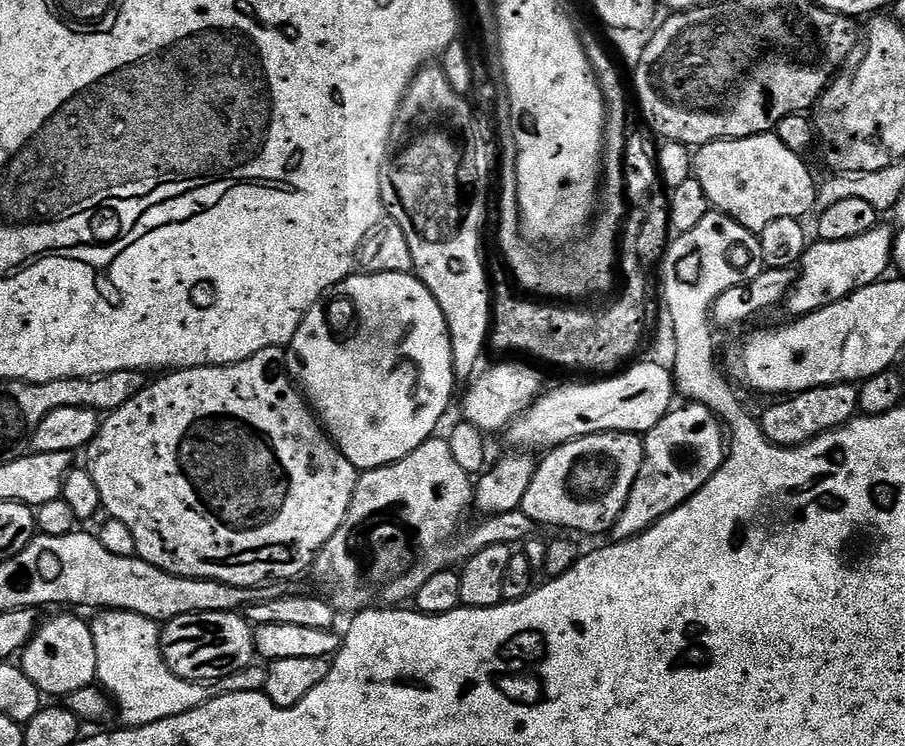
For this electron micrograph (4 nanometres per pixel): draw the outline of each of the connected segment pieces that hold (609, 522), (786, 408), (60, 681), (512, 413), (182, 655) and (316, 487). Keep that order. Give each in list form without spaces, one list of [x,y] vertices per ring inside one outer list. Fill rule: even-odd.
[[[635,432],[590,434],[586,438],[571,440],[553,448],[545,456],[548,457],[537,463],[534,482],[530,482],[530,490],[526,490],[526,498],[522,498],[519,511],[525,512],[537,526],[549,524],[552,528],[569,528],[572,532],[585,532],[588,536],[600,536],[603,532],[604,535],[611,533],[630,498],[630,490],[634,490],[638,470],[642,470],[643,439]]]
[[[831,384],[798,392],[769,404],[772,405],[758,416],[762,434],[772,444],[794,448],[808,443],[815,436],[833,432],[853,419],[860,407],[860,390],[856,384]]]
[[[56,616],[53,620],[48,620],[39,625],[36,635],[29,640],[28,645],[22,649],[22,667],[24,673],[38,686],[38,690],[45,697],[57,696],[63,698],[74,694],[74,690],[82,690],[82,686],[93,686],[97,683],[96,667],[98,658],[94,654],[94,634],[92,625],[86,619],[79,620],[76,616]]]
[[[528,362],[508,363],[512,364],[496,364],[488,369],[485,367],[467,385],[469,388],[464,396],[463,419],[485,434],[503,433],[516,417],[521,416],[535,400],[539,399],[546,388],[544,376],[540,373],[543,371],[539,367]]]
[[[240,612],[182,614],[163,625],[160,649],[166,666],[170,666],[170,670],[178,674],[178,678],[197,682],[225,680],[253,667],[257,659],[253,625]]]
[[[267,348],[237,364],[222,364],[218,368],[182,368],[169,371],[167,374],[161,376],[164,377],[161,380],[154,381],[153,384],[152,381],[145,383],[144,389],[134,398],[130,398],[130,402],[126,402],[126,406],[107,413],[103,417],[100,429],[96,432],[96,437],[89,442],[86,449],[86,455],[88,455],[86,467],[90,478],[94,478],[94,486],[98,486],[101,509],[105,513],[108,511],[107,515],[111,519],[124,523],[130,529],[130,534],[134,534],[136,556],[141,560],[145,560],[147,564],[152,564],[154,567],[162,569],[163,572],[169,572],[175,576],[185,576],[186,578],[194,578],[195,580],[217,580],[218,582],[226,582],[230,586],[238,586],[239,588],[258,588],[267,585],[269,582],[280,582],[276,580],[292,580],[295,576],[302,575],[307,568],[309,571],[315,565],[316,555],[326,546],[326,542],[330,542],[330,538],[334,538],[334,534],[344,524],[346,514],[350,510],[350,502],[354,498],[358,470],[341,454],[339,448],[332,443],[328,433],[324,431],[319,419],[314,415],[307,399],[305,399],[299,387],[294,383],[288,371],[285,349]]]

